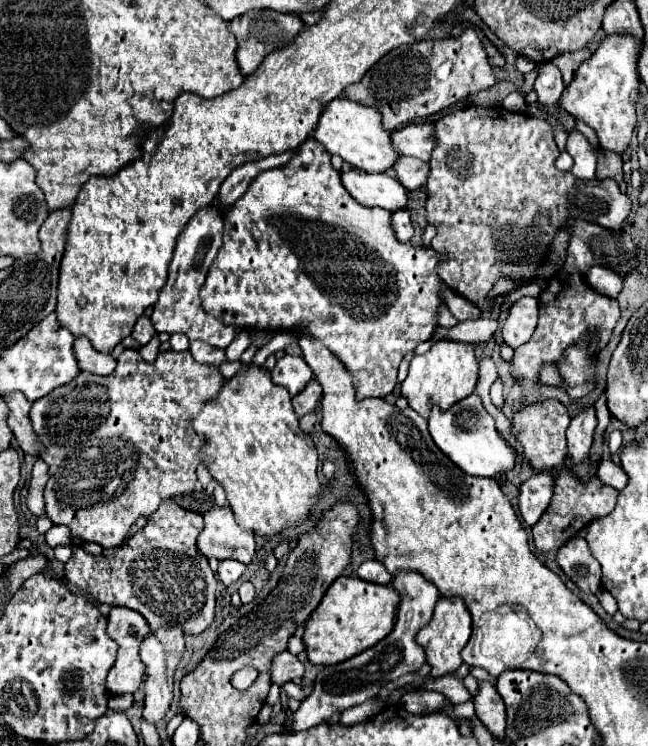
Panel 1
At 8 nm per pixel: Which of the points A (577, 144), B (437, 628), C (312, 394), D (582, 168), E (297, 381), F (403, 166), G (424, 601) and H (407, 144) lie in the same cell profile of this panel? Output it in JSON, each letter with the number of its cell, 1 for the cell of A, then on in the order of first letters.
{"A":1,"B":2,"C":3,"D":1,"E":4,"F":5,"G":6,"H":7}

